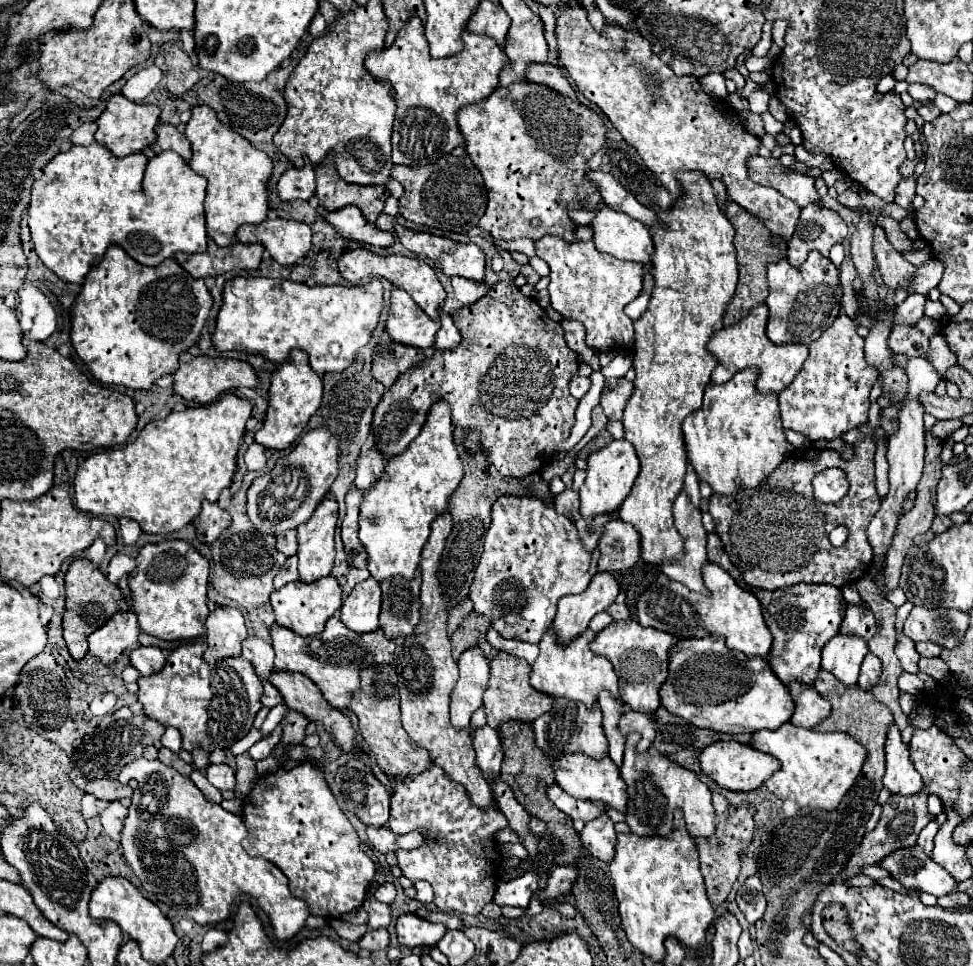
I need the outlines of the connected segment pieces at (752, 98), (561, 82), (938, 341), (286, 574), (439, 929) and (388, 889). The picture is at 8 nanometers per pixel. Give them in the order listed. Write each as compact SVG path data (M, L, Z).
M754 89L750 95L748 95L748 103L750 103L750 111L752 113L764 113L768 111L768 101L770 101L770 93L764 91L764 89Z
M530 63L528 65L528 71L526 71L526 79L532 81L532 83L540 83L540 85L546 85L566 97L572 97L576 99L574 95L574 89L570 85L570 81L566 79L566 75L552 63Z
M934 335L930 339L930 349L925 358L931 362L942 379L945 371L957 363L956 354L946 349L946 341L942 341L942 335Z
M288 557L286 563L280 567L278 575L274 577L274 589L282 589L286 583L298 581L298 557Z
M404 913L396 921L398 941L406 947L434 947L446 933L442 923L430 923L416 913Z
M382 883L382 885L374 891L374 897L376 897L378 901L382 901L382 903L392 905L392 903L394 903L394 897L396 897L396 889L394 889L392 883Z

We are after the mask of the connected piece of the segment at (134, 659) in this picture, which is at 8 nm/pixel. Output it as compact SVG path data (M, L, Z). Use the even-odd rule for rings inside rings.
M140 647L140 649L130 651L130 665L138 669L140 675L158 673L164 663L166 659L158 647Z

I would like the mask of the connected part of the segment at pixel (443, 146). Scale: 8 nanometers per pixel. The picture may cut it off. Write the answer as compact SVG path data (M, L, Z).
M414 15L398 31L396 41L382 51L372 51L364 59L366 69L390 83L396 101L396 121L392 129L392 163L394 165L430 165L438 157L464 145L456 127L460 107L482 101L498 87L498 73L506 65L506 53L488 35L462 31L464 49L450 59L432 59L424 37L424 27Z

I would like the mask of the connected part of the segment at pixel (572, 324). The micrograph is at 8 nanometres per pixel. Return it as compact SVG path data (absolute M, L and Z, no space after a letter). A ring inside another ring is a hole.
M562 319L560 325L562 325L562 329L564 329L564 337L566 337L566 343L570 345L570 349L576 351L582 359L586 359L586 361L590 363L590 367L600 367L600 363L598 363L598 353L584 343L582 323L576 321L576 319Z

